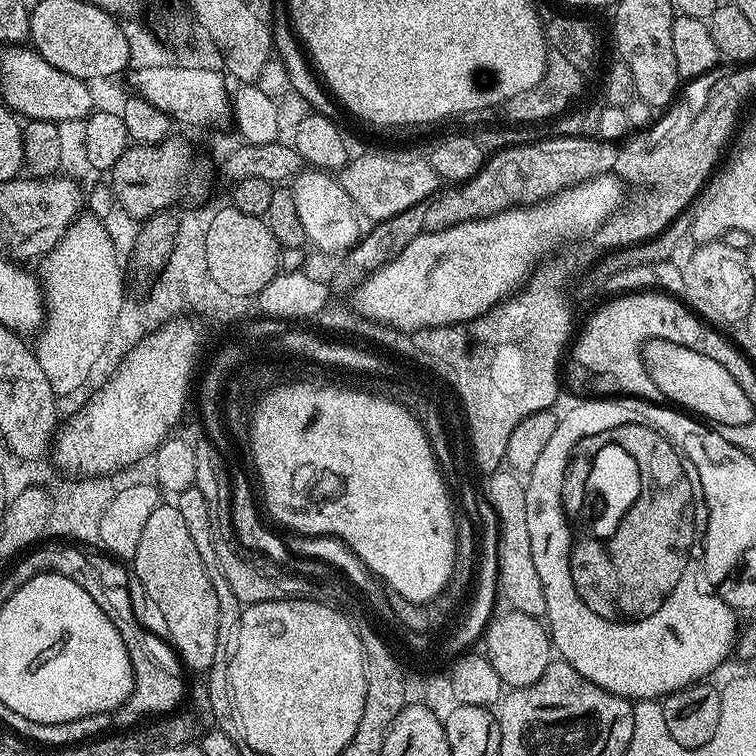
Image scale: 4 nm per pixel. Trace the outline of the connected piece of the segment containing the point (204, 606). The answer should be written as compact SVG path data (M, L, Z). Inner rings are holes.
M175 503L156 505L142 530L142 538L138 538L138 550L131 558L130 568L135 583L137 580L144 591L143 623L176 651L185 669L193 668L196 674L207 673L222 642L218 594L214 594L206 566Z

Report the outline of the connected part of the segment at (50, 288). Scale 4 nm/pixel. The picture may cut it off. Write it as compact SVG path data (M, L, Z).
M81 214L76 217L76 220L66 230L66 234L62 234L62 238L50 249L48 255L43 257L41 268L38 268L38 276L42 281L42 287L44 289L44 307L47 309L44 317L44 327L40 329L38 335L34 341L34 351L37 356L37 360L40 366L42 366L43 373L46 374L47 381L50 382L50 386L53 387L54 392L67 391L68 388L76 386L74 384L74 370L76 370L76 364L82 362L82 348L88 348L88 356L92 360L92 354L98 350L98 336L104 334L104 332L114 332L117 327L116 319L120 316L120 311L124 308L124 276L120 273L120 260L116 257L116 244L112 241L112 236L108 233L109 225L103 220L99 220L97 216L91 214Z

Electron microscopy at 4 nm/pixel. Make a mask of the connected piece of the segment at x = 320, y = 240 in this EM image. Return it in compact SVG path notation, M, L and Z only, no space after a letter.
M304 170L290 184L294 206L298 206L298 218L302 221L302 230L306 230L306 241L317 252L343 254L362 236L361 217L354 207L350 194L343 189L335 175L324 170Z

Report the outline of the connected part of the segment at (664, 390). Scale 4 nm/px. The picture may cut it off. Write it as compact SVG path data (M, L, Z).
M651 343L647 350L648 366L652 369L653 379L656 379L661 397L667 397L670 401L697 412L697 417L701 419L706 416L716 416L716 420L728 420L728 424L735 426L740 420L744 420L744 408L740 408L740 396L736 396L736 400L728 400L728 396L720 400L720 372L728 376L721 365L669 343Z

